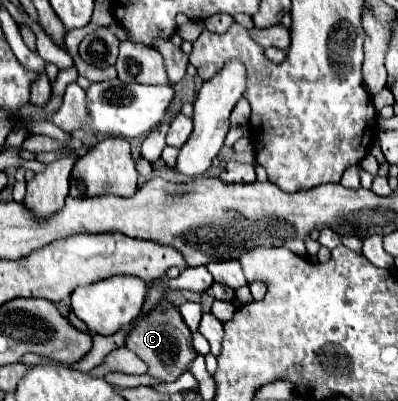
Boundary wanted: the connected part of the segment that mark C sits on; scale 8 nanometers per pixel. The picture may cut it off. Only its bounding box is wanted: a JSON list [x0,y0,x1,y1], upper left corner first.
[125,300,197,382]

